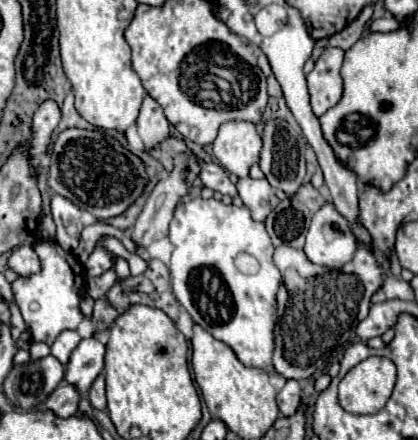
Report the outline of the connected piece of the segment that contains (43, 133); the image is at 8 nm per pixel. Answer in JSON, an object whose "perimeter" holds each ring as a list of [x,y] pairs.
{"perimeter":[[[52,100],[42,102],[40,108],[34,114],[34,124],[32,124],[32,140],[30,140],[30,156],[32,156],[32,166],[38,170],[38,154],[44,154],[50,142],[50,136],[54,128],[58,126],[62,114],[60,106]]]}

